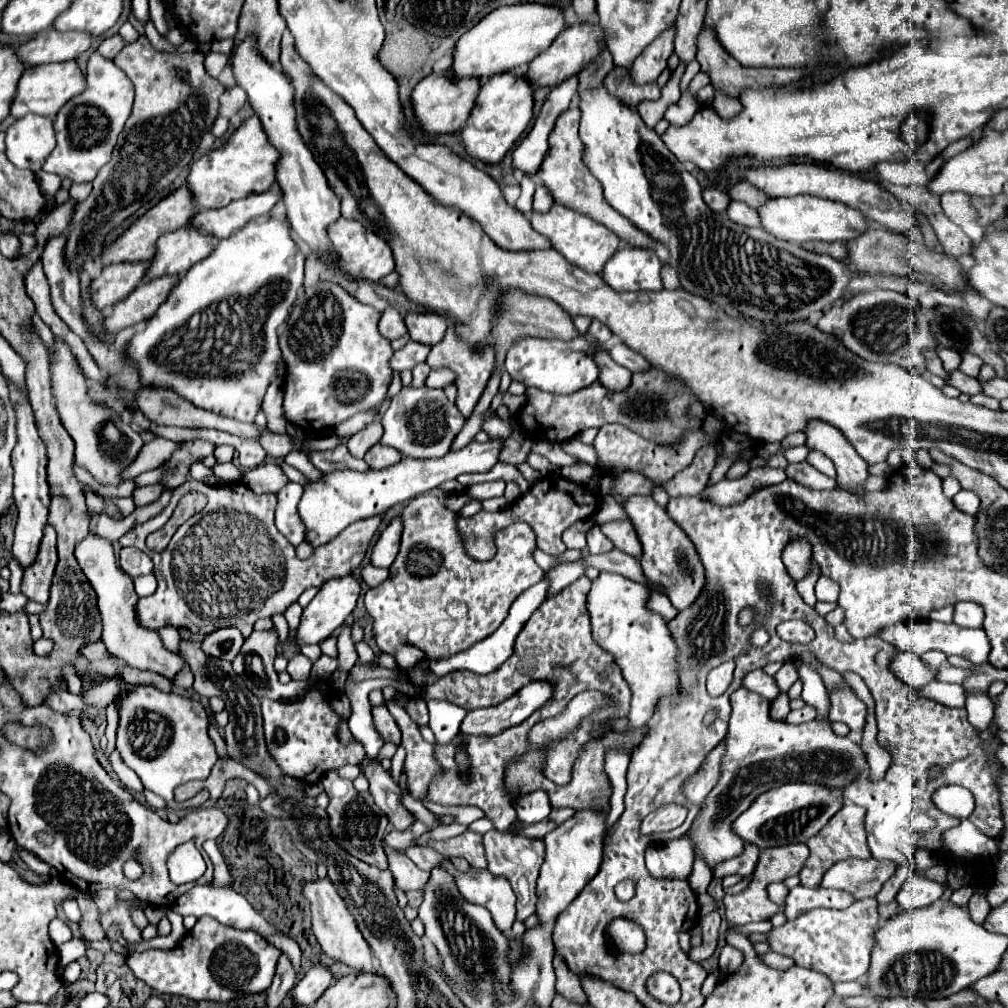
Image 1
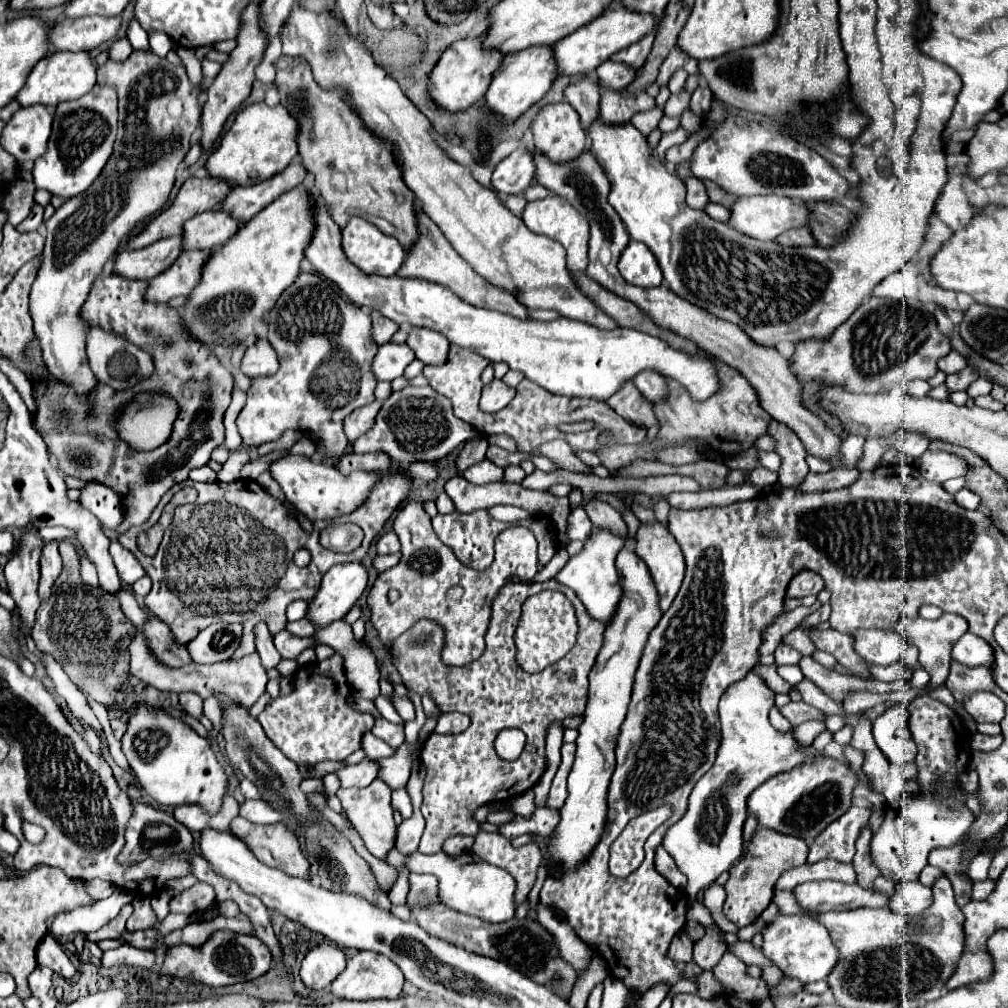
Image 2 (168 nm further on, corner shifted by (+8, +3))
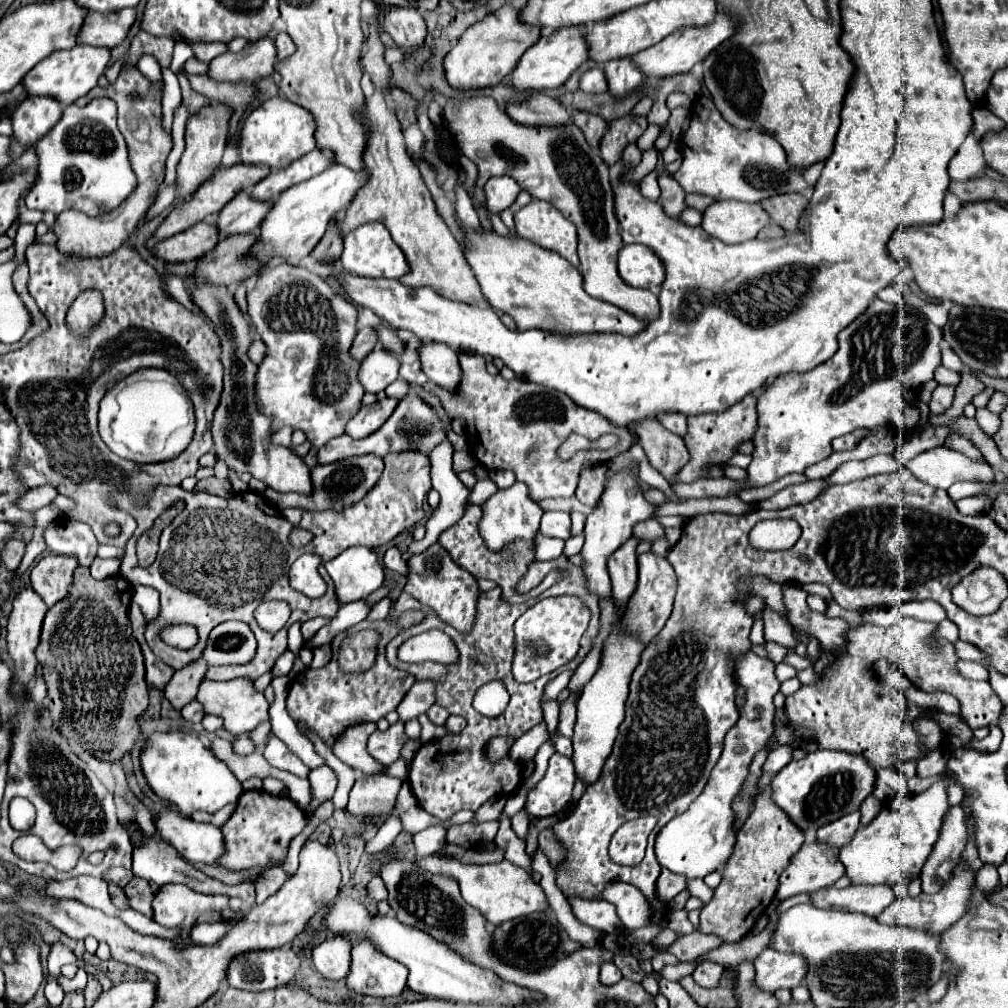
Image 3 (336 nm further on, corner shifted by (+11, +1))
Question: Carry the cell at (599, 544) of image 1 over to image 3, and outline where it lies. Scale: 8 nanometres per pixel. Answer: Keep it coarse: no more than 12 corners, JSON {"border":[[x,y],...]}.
{"border":[[545,511],[541,531],[569,539],[571,519],[563,511]]}

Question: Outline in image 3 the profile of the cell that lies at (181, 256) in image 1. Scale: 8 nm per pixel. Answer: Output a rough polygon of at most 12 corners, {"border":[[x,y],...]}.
{"border":[[239,193],[213,221],[219,235],[255,233],[269,203]]}

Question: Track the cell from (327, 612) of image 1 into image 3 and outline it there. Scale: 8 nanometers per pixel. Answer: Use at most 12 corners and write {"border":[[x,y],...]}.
{"border":[[349,547],[325,569],[339,605],[365,599],[383,583],[375,551]]}

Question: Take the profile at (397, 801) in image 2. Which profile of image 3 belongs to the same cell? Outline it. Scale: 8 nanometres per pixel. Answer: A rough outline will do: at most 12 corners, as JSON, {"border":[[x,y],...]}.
{"border":[[397,815],[365,845],[367,853],[379,853],[393,845],[403,831]]}

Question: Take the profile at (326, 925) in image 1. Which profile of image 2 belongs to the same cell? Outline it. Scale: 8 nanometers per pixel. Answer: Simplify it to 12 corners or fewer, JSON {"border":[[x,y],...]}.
{"border":[[236,817],[238,835],[264,865],[306,879],[310,863],[284,823]]}

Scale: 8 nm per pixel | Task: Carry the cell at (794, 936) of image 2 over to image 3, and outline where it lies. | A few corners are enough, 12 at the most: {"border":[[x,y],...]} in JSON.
{"border":[[771,947],[755,959],[755,983],[773,993],[807,975],[807,959]]}

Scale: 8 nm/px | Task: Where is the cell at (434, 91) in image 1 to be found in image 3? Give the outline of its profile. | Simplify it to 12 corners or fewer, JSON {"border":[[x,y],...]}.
{"border":[[501,7],[445,55],[459,91],[501,83],[539,31]]}

